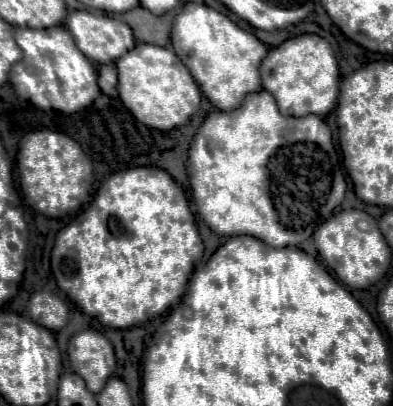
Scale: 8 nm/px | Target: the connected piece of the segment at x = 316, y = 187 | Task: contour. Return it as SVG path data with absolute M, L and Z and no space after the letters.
M267 91L247 95L243 105L231 113L213 111L207 115L189 149L187 173L197 213L215 235L251 235L271 247L301 245L345 197L345 177L325 121L315 115L303 119L281 115Z

